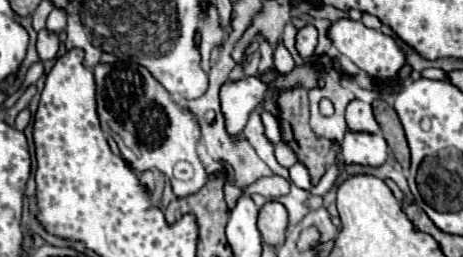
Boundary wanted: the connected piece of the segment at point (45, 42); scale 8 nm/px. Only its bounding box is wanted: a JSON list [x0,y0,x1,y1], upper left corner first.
[37,30,59,60]

